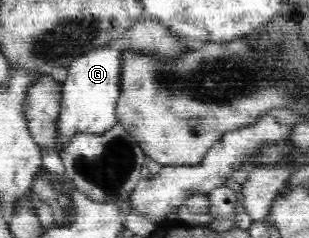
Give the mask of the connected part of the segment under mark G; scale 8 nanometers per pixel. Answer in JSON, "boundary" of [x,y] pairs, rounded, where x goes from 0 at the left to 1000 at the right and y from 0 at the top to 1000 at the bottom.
{"boundary":[[[350,189],[249,239],[217,286],[181,508],[181,643],[197,647],[214,601],[252,559],[330,567],[385,517],[372,479],[372,429],[382,424],[382,273],[382,210]]]}

